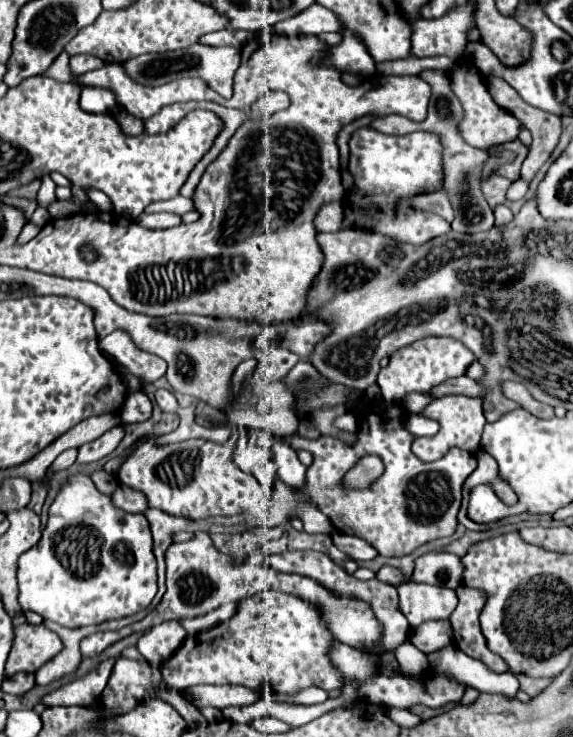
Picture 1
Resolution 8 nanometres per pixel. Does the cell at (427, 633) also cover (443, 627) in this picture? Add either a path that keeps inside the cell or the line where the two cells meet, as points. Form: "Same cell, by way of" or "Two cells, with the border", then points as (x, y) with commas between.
Same cell, by way of (435, 630)

